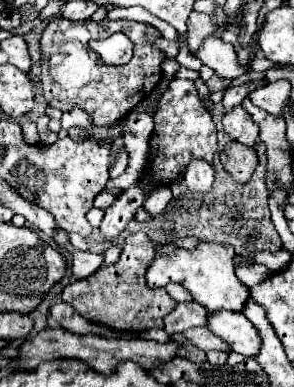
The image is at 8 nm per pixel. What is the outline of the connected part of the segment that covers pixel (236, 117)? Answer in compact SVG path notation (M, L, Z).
M235 107L223 117L223 129L231 141L253 147L259 137L259 125L251 119L251 115L243 107Z

